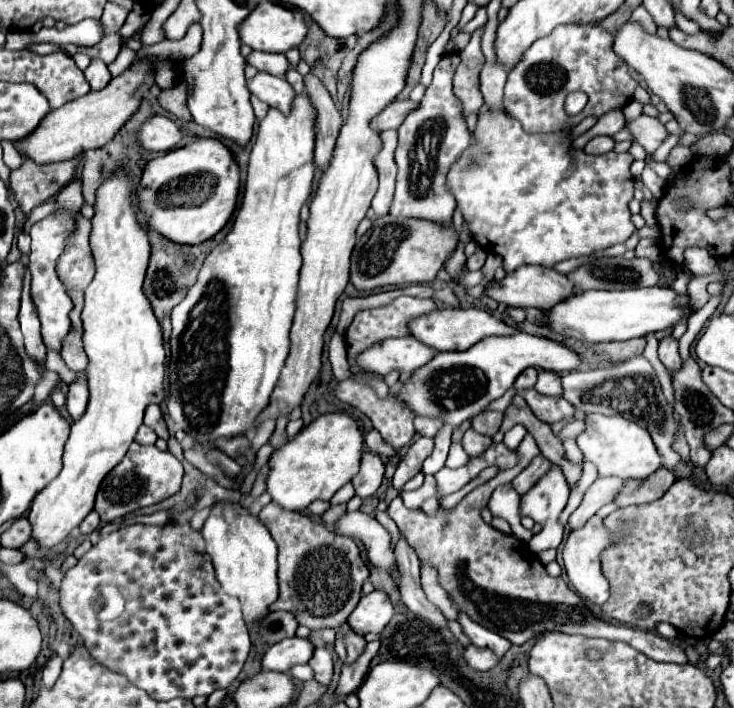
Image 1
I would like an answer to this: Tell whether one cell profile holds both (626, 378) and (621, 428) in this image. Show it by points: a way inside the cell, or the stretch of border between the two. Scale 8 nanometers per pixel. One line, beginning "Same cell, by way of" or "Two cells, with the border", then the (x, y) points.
Two cells, with the border (582, 414), (623, 415), (630, 421), (637, 423), (652, 436), (652, 441), (662, 458), (662, 466)

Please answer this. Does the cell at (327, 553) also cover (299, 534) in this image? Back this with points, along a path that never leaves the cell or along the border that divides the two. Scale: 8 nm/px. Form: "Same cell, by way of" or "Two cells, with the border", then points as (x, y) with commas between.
Same cell, by way of (315, 543)

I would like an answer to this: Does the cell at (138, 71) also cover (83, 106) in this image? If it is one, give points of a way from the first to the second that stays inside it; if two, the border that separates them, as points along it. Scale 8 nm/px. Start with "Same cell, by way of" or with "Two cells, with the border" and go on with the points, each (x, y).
Same cell, by way of (134, 84)

